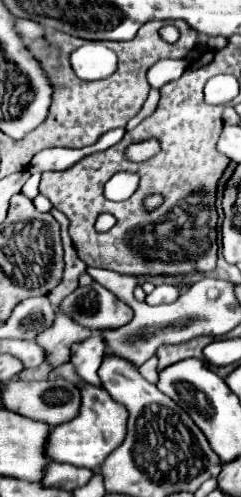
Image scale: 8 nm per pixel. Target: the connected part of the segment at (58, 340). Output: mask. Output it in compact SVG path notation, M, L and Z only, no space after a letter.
M57 310L53 326L43 330L37 336L37 344L43 344L43 348L47 348L47 352L51 352L51 366L55 368L55 364L61 364L63 360L69 360L71 344L83 341L90 336L90 330L83 328L77 322L73 322L71 316L67 316L65 312Z

